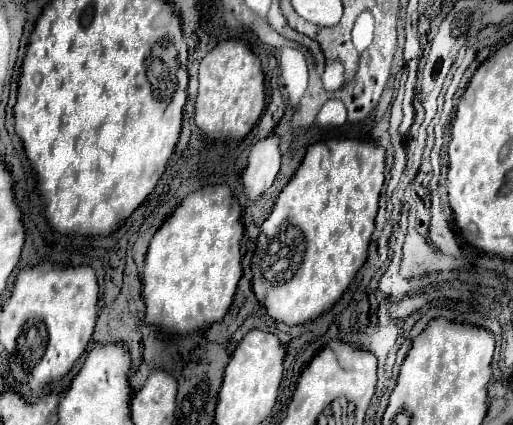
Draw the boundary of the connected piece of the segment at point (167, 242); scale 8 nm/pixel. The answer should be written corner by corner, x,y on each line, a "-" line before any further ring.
228,185
202,187
190,193
150,241
144,261
144,273
142,273
146,325
154,325
160,331
172,335
188,335
202,327
210,327
216,321
222,321
232,305
236,285
242,277
242,267
240,267
242,233
244,227
240,221
240,205
234,201

